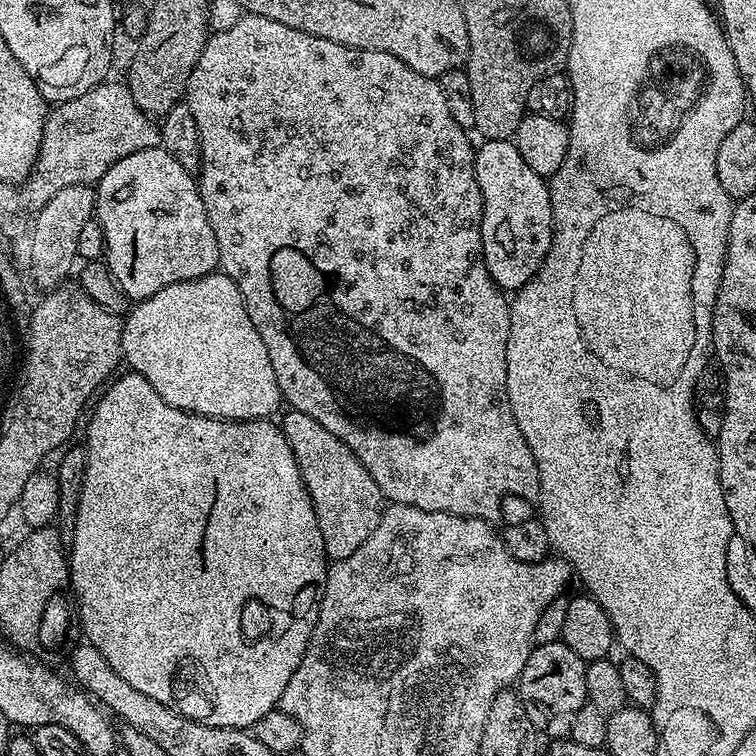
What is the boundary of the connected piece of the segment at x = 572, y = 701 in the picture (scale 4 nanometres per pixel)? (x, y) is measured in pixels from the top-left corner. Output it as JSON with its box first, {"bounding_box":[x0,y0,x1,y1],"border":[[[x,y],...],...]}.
{"bounding_box":[518,639,588,738],"border":[[[559,639],[549,645],[536,644],[529,651],[528,661],[518,681],[520,705],[526,710],[526,718],[536,728],[537,733],[548,735],[548,738],[568,736],[570,726],[578,710],[588,703],[586,690],[586,661],[578,658],[570,646]]]}

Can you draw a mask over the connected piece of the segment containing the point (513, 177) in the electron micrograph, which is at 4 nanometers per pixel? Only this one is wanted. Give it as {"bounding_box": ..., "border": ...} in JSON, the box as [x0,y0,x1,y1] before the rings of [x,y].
{"bounding_box":[475,140,552,288],"border":[[[484,140],[475,149],[476,177],[482,190],[484,261],[499,288],[526,286],[542,266],[552,245],[549,181],[534,174],[512,140]]]}

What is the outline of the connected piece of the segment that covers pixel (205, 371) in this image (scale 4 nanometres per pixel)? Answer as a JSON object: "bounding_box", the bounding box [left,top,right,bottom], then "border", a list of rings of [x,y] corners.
{"bounding_box":[120,270,281,420],"border":[[[223,270],[211,272],[202,278],[190,278],[186,282],[174,282],[170,286],[162,286],[158,294],[150,294],[150,298],[135,301],[129,307],[128,315],[122,320],[120,350],[123,363],[128,364],[127,367],[131,371],[146,378],[146,382],[154,386],[154,390],[161,398],[183,412],[193,412],[196,416],[212,416],[215,420],[267,420],[273,415],[271,412],[276,407],[281,407],[280,387],[274,378],[274,366],[270,366],[270,354],[266,354],[266,342],[262,342],[262,334],[258,334],[258,330],[254,330],[254,322],[250,322],[242,290],[238,290],[238,286]]]}

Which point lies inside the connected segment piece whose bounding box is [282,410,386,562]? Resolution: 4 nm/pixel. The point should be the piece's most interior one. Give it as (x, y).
(348, 503)

